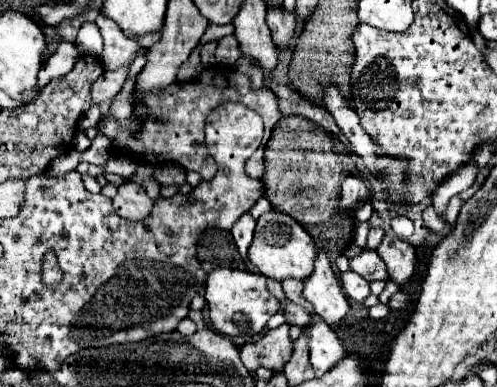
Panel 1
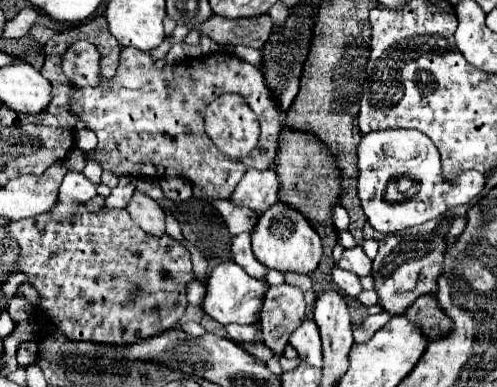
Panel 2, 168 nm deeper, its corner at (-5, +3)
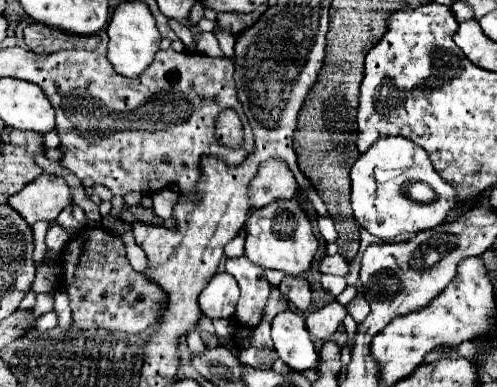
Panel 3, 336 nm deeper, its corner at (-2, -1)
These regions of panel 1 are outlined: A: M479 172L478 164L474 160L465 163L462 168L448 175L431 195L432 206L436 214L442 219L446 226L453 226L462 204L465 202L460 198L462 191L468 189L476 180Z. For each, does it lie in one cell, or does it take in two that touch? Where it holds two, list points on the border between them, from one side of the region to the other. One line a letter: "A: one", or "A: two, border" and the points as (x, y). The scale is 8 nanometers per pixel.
A: two, border (458, 194), (447, 203), (443, 213), (443, 217), (449, 225)

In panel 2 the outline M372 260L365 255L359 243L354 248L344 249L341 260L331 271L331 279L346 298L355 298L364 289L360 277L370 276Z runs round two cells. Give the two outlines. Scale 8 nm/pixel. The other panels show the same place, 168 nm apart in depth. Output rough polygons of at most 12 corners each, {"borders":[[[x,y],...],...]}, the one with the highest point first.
{"borders":[[[359,243],[344,249],[336,265],[360,277],[370,276],[372,260]],[[337,265],[331,279],[346,298],[355,298],[364,290],[360,276]]]}

